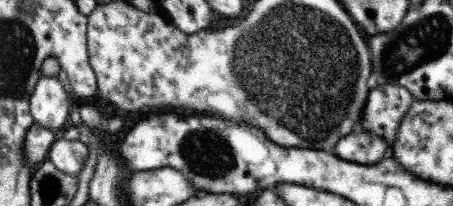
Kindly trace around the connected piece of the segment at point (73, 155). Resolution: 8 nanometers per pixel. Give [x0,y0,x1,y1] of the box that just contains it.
[47,136,87,178]

